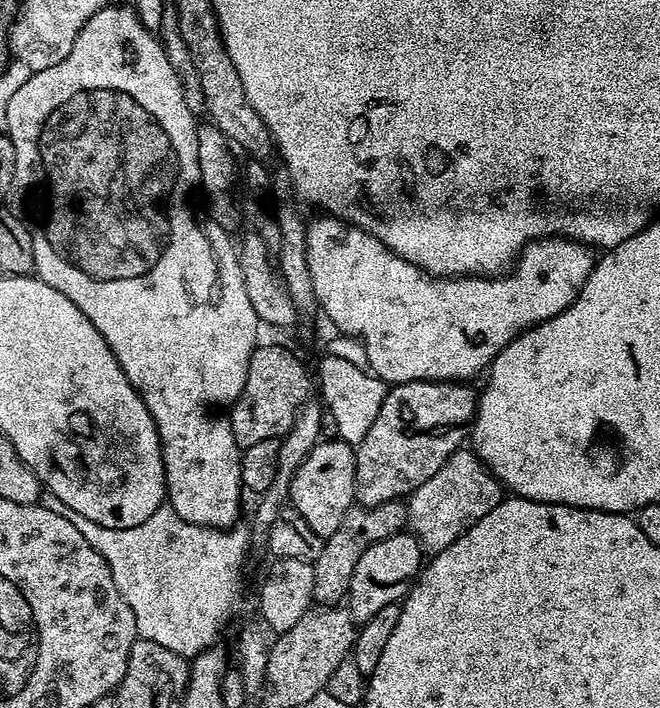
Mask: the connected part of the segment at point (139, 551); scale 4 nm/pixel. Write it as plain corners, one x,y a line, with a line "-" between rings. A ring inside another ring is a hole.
45,491
42,503
46,510
54,510
71,522
86,542
106,558
110,566
110,574
114,578
114,586
118,586
118,594
126,598
126,606
134,610
136,630
141,640
158,642
158,646
166,646
166,650
174,650
174,654
185,658
193,658
217,643
224,623
232,616
236,603
244,588
240,583
244,580
244,559
248,556
249,529
233,526
227,530
210,528
202,524
187,524
173,508
161,506
142,522
142,526
133,528
103,528
98,522
90,522
78,510
70,510
66,502
62,502
54,493

